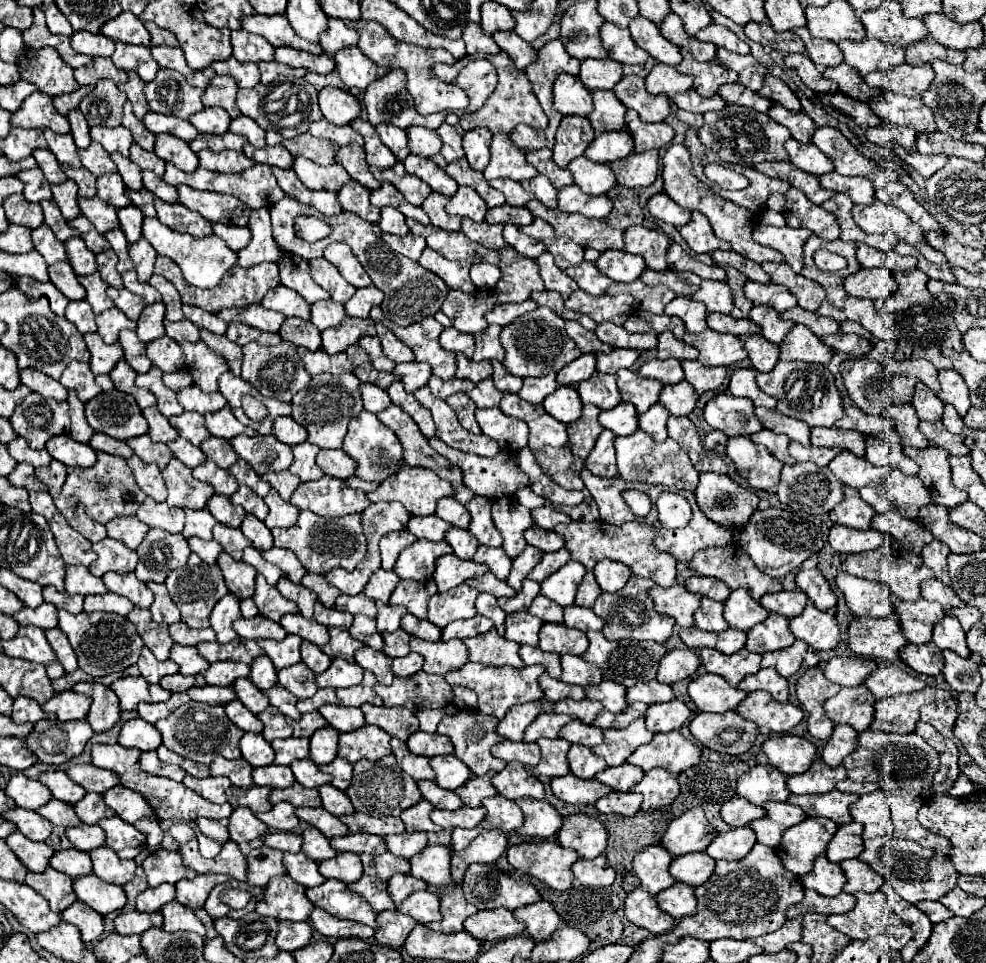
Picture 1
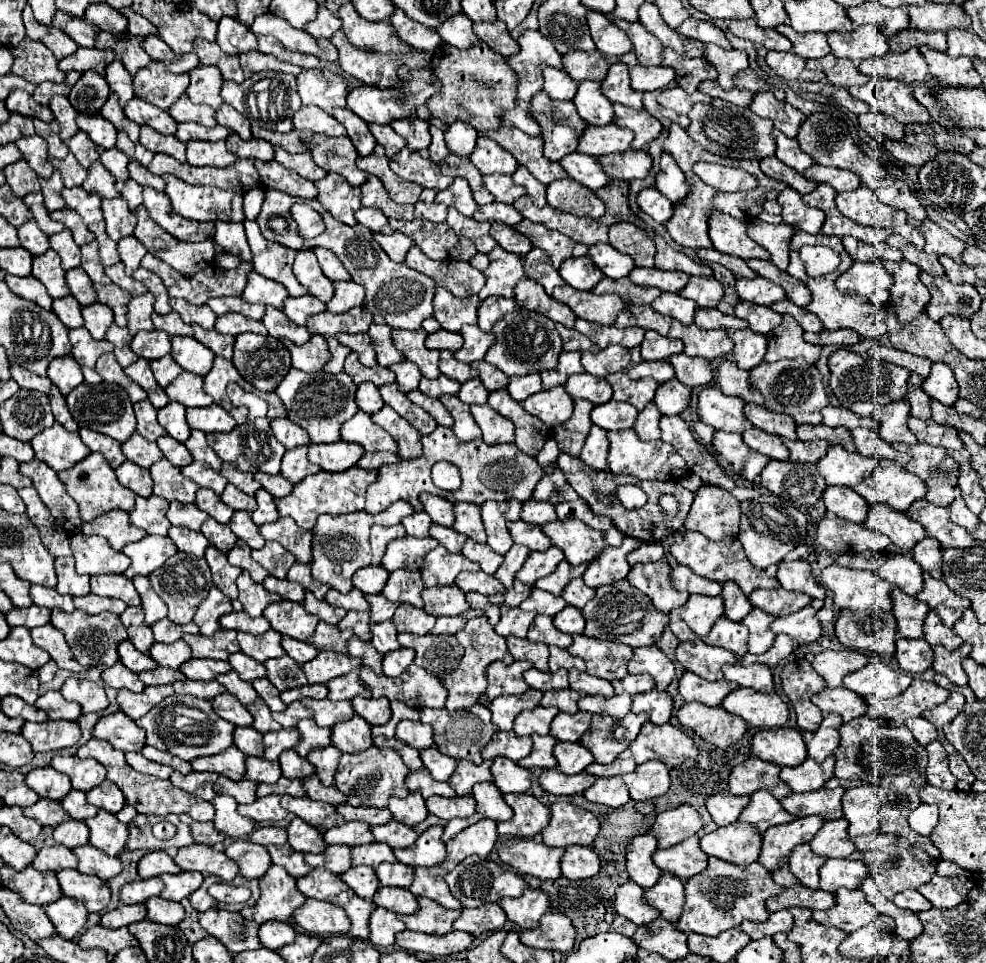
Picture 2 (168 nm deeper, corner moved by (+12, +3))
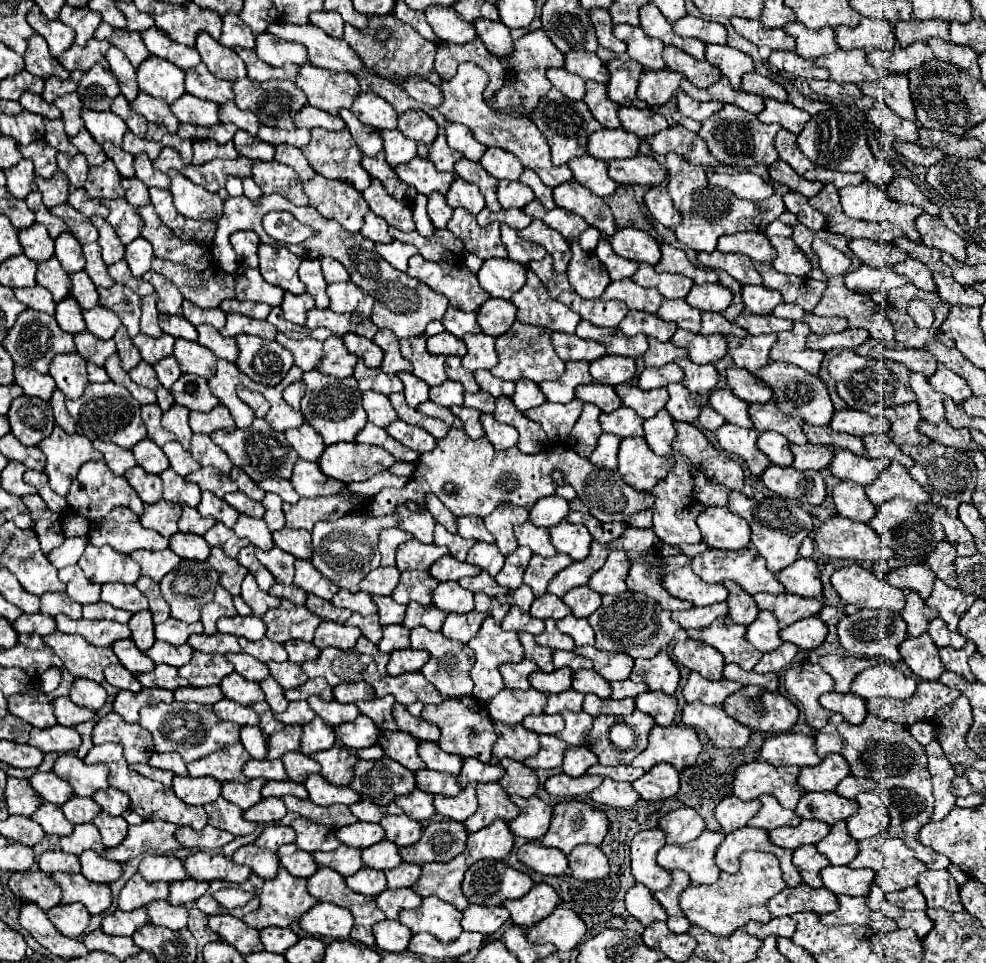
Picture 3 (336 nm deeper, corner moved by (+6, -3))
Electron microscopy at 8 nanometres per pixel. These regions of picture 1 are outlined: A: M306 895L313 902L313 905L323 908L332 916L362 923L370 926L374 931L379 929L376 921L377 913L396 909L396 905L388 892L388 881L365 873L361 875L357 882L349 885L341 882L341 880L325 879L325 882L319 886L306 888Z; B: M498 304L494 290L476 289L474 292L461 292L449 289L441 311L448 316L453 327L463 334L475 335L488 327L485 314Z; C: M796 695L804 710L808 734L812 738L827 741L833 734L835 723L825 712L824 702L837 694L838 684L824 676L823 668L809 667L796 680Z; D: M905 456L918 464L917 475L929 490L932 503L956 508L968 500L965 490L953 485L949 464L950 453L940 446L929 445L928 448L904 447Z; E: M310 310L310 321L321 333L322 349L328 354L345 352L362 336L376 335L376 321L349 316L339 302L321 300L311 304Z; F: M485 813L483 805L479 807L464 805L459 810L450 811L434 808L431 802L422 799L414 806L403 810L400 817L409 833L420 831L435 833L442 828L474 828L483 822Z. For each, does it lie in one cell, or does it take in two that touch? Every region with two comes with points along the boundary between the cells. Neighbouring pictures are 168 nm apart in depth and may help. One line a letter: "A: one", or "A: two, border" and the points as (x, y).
A: two, border (348, 885), (350, 889), (360, 894), (376, 913)
B: one
C: one
D: one
E: two, border (347, 314), (337, 325), (326, 327), (321, 332)
F: two, border (434, 809), (429, 814), (430, 819), (442, 827)

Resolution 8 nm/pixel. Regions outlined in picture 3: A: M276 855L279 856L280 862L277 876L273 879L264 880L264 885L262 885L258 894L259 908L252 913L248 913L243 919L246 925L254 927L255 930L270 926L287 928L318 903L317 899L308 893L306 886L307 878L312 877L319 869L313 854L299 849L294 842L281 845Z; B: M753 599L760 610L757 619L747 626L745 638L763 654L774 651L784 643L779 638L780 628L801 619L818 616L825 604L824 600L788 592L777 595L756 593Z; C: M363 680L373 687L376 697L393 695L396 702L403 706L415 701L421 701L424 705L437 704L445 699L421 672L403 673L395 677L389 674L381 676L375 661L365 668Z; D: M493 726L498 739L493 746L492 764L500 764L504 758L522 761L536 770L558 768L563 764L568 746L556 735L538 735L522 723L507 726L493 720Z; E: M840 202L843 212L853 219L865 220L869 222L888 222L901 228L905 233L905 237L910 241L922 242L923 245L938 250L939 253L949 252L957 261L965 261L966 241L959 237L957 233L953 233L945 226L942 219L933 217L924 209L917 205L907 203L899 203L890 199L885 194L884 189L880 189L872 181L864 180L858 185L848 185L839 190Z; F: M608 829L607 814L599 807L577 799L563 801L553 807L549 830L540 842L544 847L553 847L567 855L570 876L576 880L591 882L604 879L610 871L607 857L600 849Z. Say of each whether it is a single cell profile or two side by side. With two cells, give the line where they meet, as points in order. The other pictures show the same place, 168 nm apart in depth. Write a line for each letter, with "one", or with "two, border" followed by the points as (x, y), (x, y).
A: two, border (280, 866), (282, 865), (294, 876), (302, 877), (305, 880)
B: two, border (760, 610), (769, 610), (778, 620), (780, 627)
C: one
D: two, border (540, 735), (538, 739), (539, 747), (536, 752), (525, 758), (522, 762)
E: two, border (923, 212), (915, 219), (915, 228), (921, 241)
F: two, border (599, 846), (588, 842), (577, 844), (567, 855)

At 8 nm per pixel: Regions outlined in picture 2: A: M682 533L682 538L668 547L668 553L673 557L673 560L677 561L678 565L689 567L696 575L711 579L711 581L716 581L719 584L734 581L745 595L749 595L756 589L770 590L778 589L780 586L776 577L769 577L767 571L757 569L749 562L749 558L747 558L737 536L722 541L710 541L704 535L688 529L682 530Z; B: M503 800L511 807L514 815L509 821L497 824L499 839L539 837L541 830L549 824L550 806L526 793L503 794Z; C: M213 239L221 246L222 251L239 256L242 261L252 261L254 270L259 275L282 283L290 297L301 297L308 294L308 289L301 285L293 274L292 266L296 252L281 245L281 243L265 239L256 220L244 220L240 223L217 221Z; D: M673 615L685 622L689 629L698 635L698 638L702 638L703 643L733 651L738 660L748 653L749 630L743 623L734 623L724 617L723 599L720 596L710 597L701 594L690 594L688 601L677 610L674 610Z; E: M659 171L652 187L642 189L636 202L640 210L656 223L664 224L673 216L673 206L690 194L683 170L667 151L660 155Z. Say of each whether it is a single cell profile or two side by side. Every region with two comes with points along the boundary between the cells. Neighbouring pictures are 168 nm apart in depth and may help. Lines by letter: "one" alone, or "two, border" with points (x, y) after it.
A: one
B: one
C: two, border (244, 222), (245, 236), (252, 253), (252, 260)
D: two, border (723, 616), (711, 626), (701, 637)
E: two, border (654, 185), (663, 194), (673, 204)

